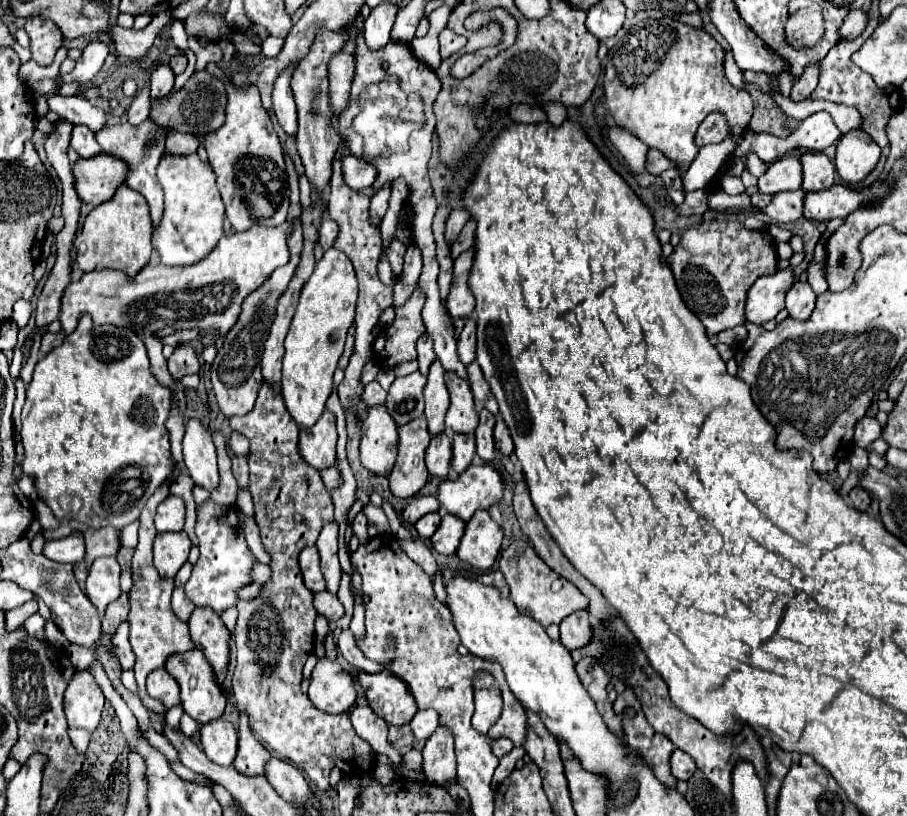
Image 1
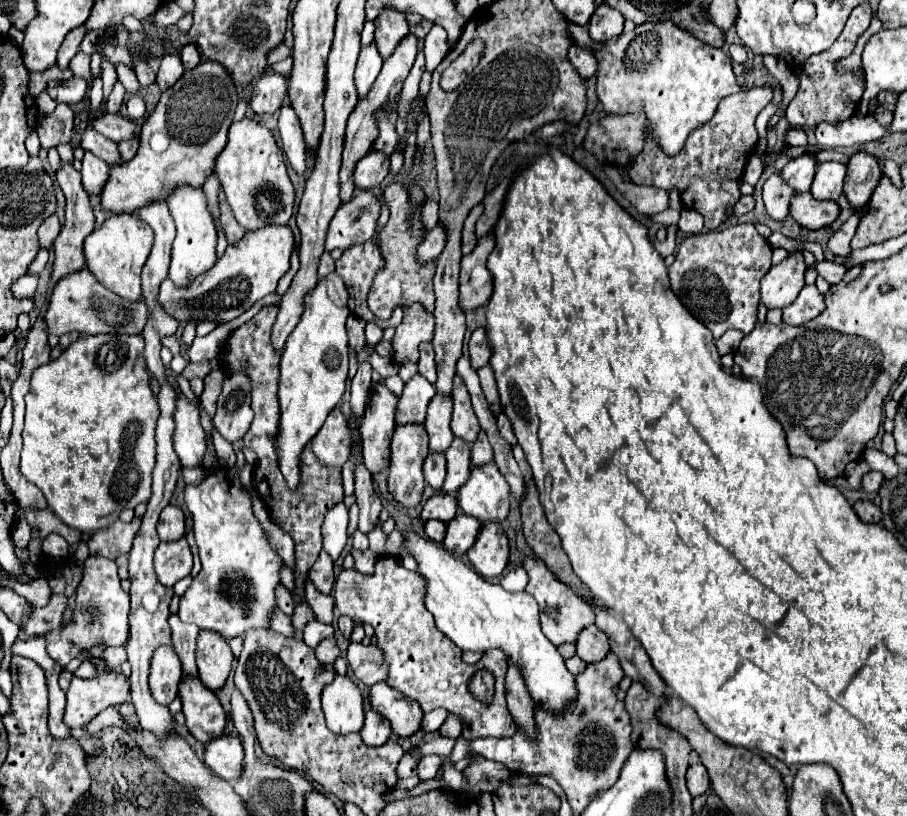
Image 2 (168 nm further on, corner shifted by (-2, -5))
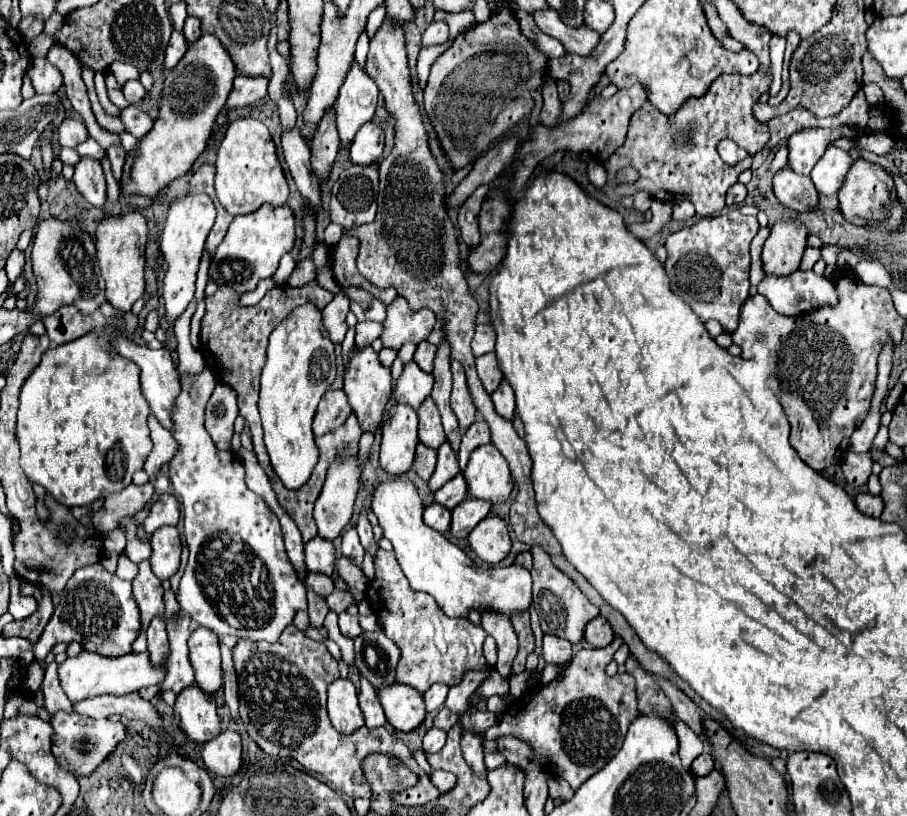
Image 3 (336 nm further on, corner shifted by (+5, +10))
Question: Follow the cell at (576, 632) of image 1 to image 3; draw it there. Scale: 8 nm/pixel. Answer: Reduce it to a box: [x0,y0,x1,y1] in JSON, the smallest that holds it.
[583,617,613,647]

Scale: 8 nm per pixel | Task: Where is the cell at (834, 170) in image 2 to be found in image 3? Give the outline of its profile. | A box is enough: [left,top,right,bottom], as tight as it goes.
[811,147,853,195]

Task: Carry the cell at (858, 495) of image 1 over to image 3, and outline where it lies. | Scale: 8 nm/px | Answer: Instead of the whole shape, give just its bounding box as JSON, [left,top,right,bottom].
[855,493,883,517]

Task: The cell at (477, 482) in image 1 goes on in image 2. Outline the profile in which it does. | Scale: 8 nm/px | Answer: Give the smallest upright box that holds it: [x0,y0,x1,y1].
[458,462,510,522]

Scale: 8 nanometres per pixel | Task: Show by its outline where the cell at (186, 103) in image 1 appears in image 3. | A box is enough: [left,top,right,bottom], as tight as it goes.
[119,35,235,197]

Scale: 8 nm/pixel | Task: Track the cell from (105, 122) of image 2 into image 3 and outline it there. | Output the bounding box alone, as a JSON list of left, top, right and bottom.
[119,105,153,139]

